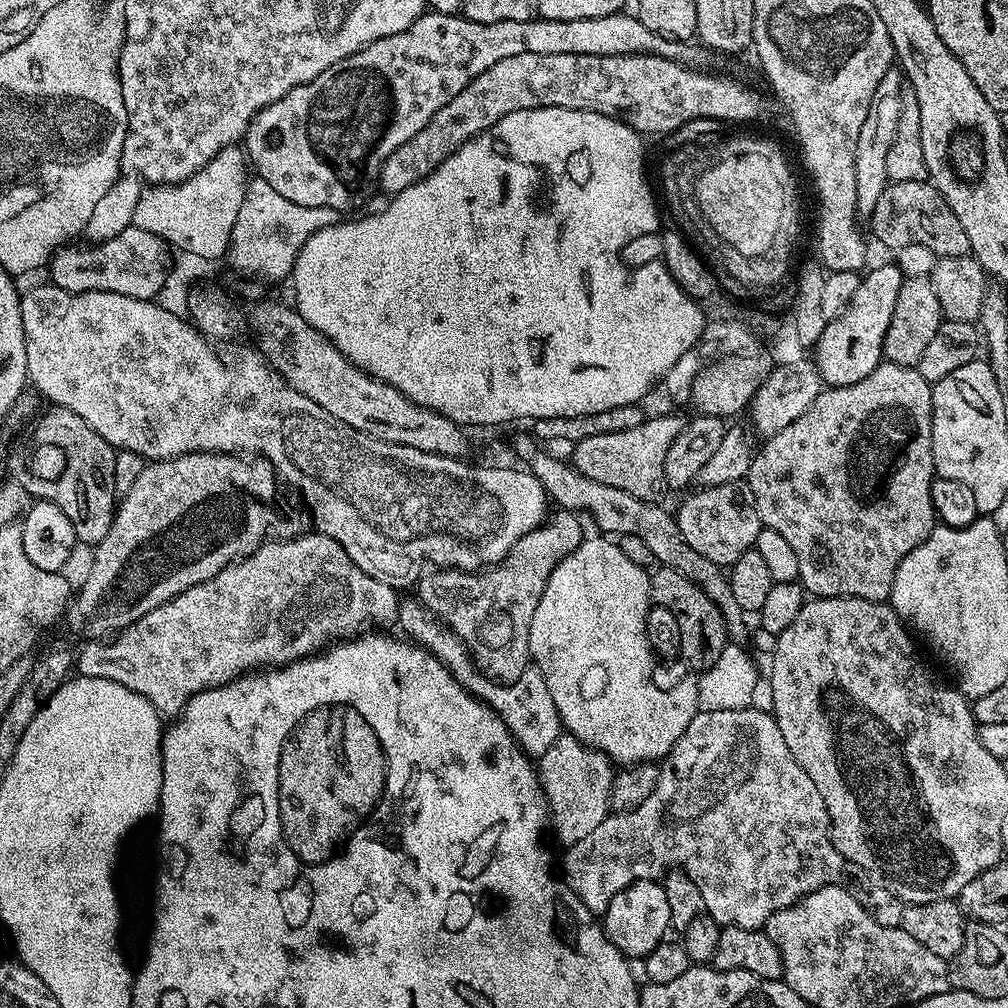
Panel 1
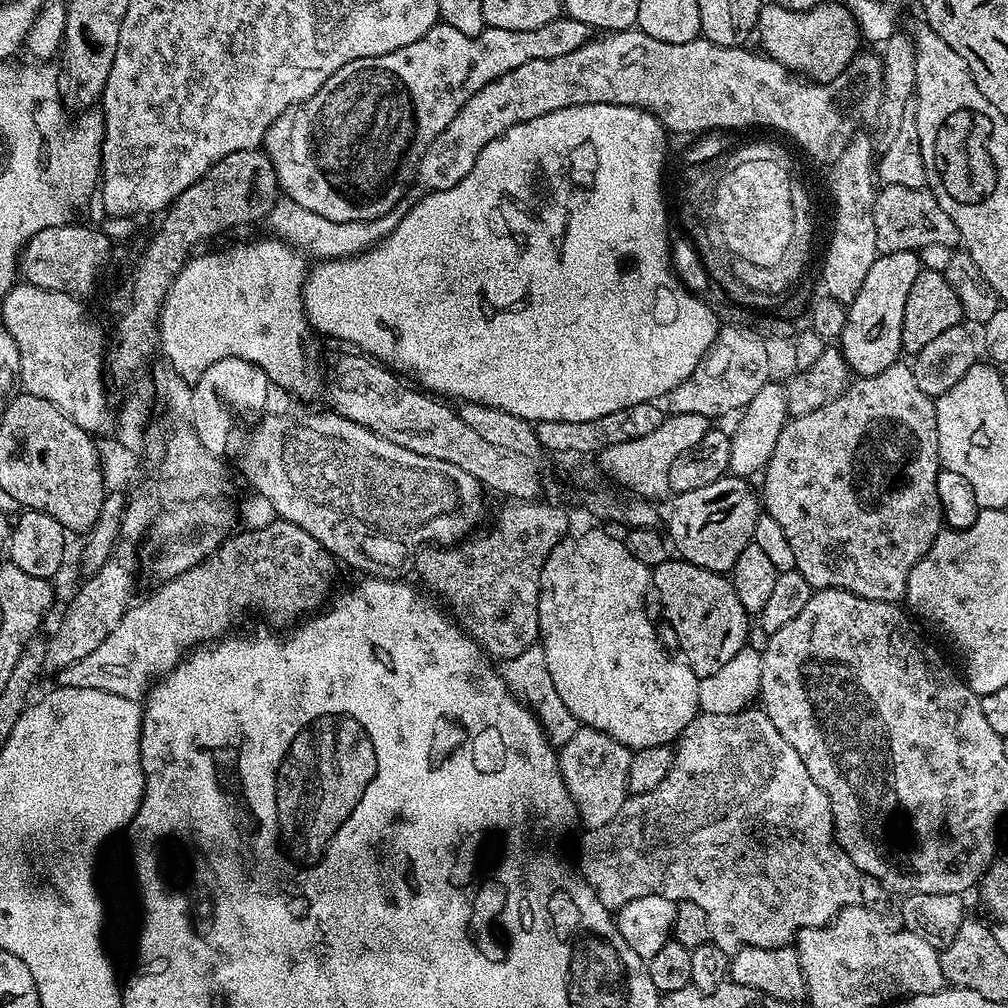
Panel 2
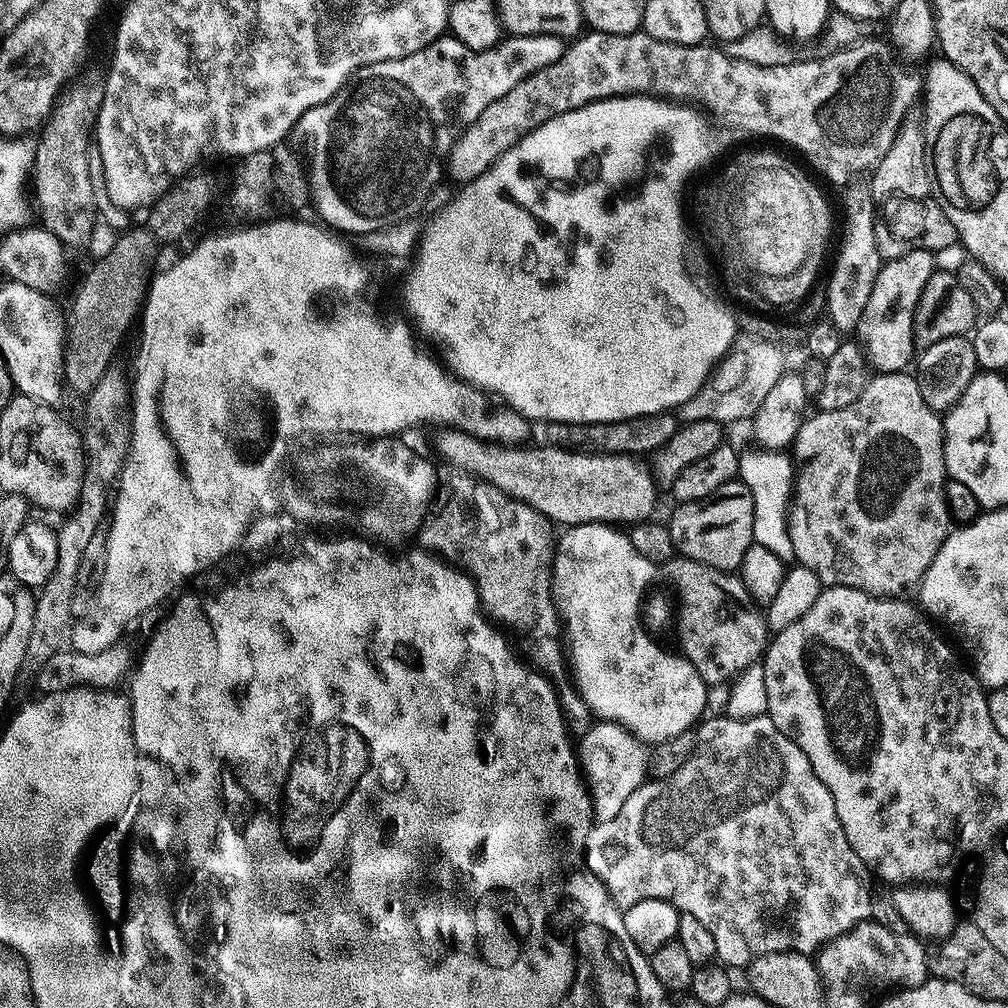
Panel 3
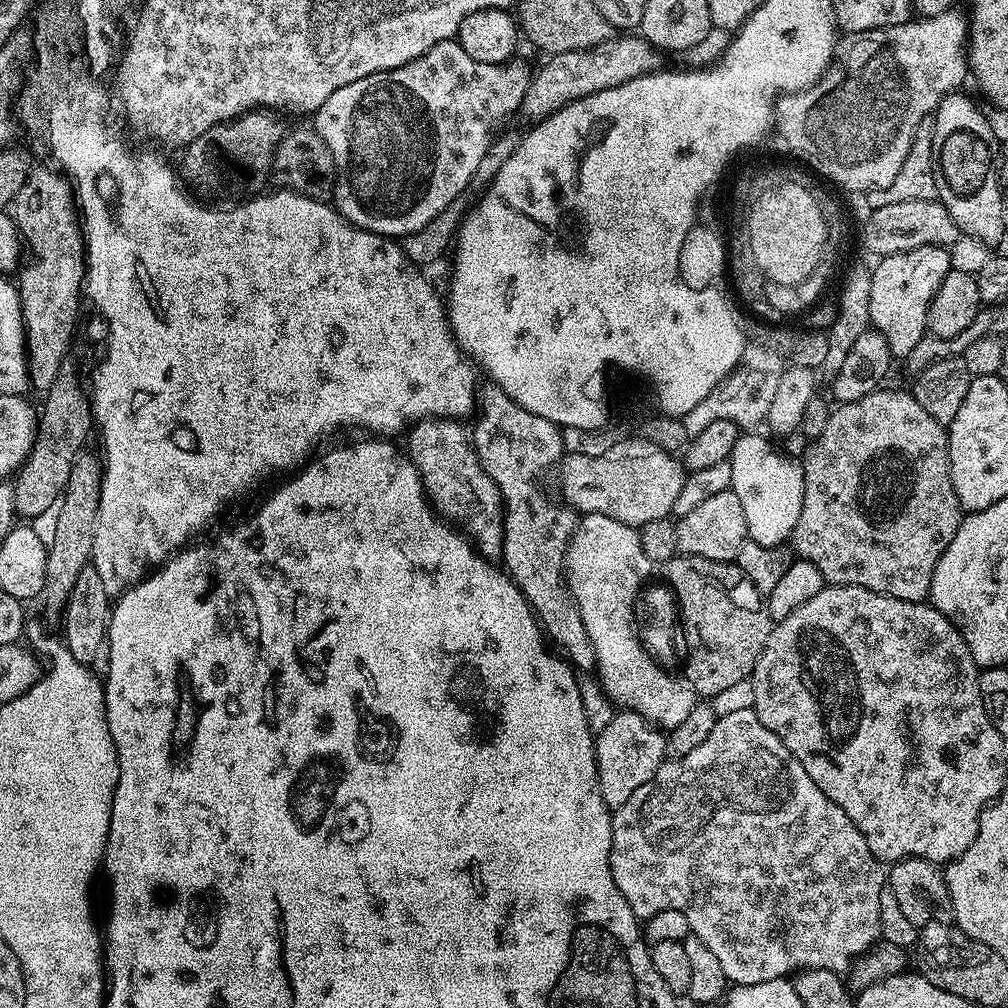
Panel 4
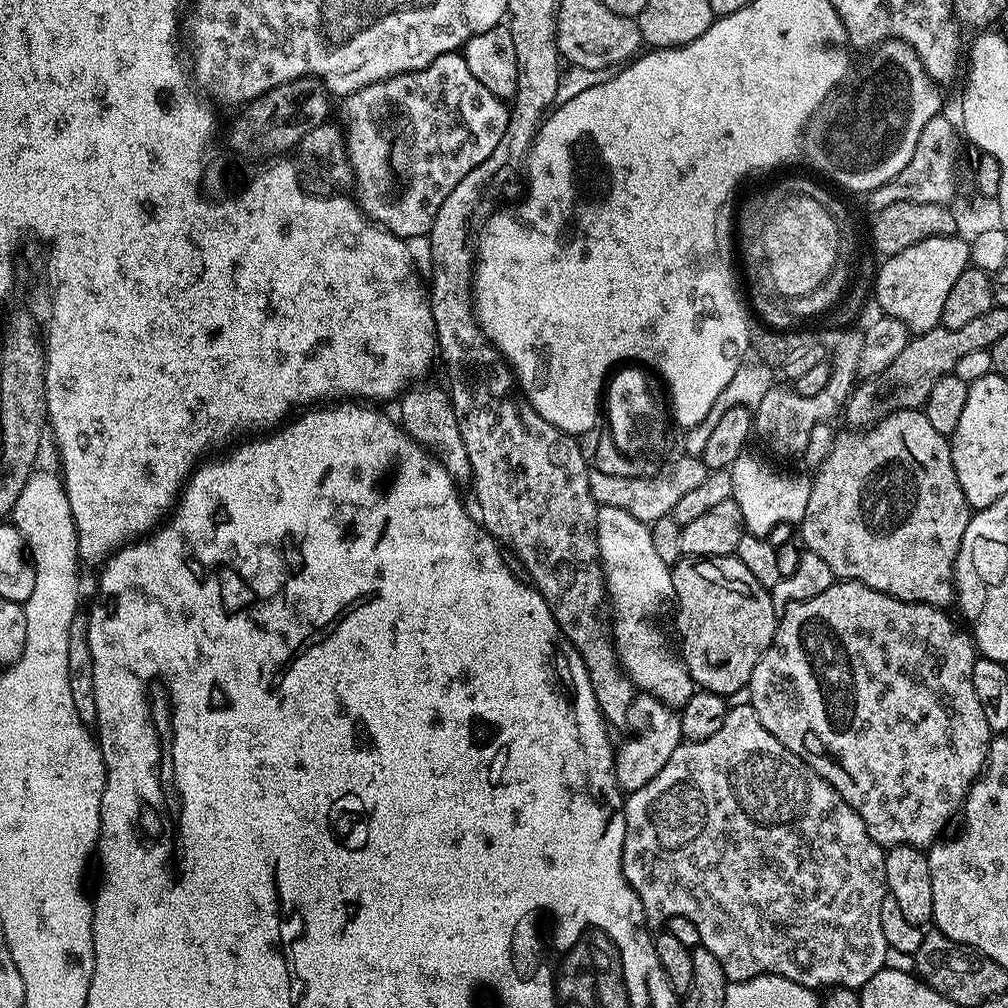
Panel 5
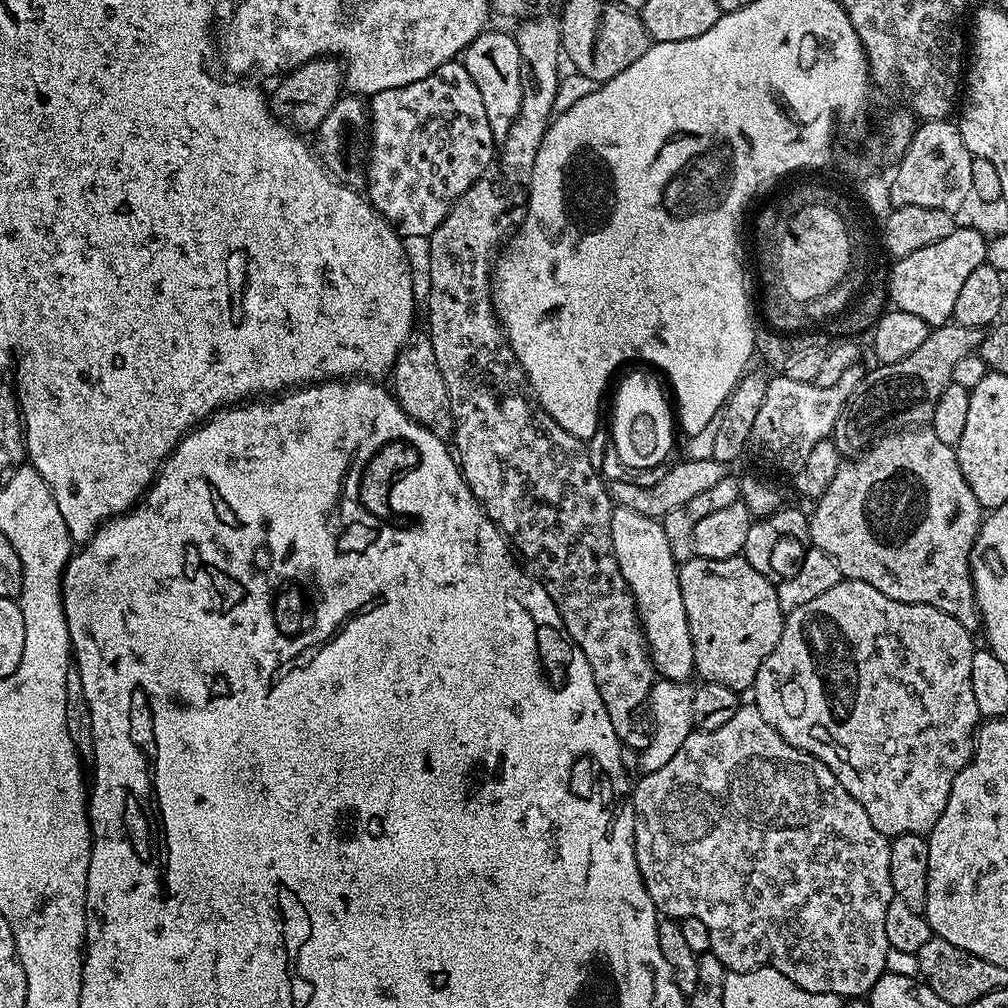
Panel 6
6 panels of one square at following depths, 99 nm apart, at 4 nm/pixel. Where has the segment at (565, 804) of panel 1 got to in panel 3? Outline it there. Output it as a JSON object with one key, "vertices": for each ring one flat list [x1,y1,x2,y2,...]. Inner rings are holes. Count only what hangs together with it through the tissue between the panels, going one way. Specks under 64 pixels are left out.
{"vertices":[[600,720,578,740,580,771,586,777,592,797,592,814,597,821,616,817,626,798,645,784,650,776,650,748,630,730,610,720]]}

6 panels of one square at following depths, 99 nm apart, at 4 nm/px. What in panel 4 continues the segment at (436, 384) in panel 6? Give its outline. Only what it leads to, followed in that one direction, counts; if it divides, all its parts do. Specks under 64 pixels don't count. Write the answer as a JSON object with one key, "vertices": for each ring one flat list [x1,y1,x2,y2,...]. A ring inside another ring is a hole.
{"vertices":[[441,416,421,418,407,429,406,455,419,470,425,495,437,513,458,526,481,556,496,558,504,546,504,513,500,491,482,470,469,433,459,420,444,420]]}

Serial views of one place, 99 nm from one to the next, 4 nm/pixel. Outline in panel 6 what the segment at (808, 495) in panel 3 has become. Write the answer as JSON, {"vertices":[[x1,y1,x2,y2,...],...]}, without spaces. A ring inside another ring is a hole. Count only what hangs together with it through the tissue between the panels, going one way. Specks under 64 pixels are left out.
{"vertices":[[917,426,911,430,894,432,891,436,882,436,863,454,841,463,834,478,830,481,830,486,827,486,826,492,815,501,814,506,816,509,812,512,812,521,809,524,807,521,806,524,806,536,808,532,809,538,812,539,811,547,830,554,830,558,834,558,834,562,838,562,841,577,866,582,870,586,874,586,874,590,882,590,882,594,886,594,886,598,894,598,898,602,934,606,934,610,942,610,942,614,950,614,950,618,958,618,958,622,962,622,962,626,966,626,966,630,970,633,975,633,981,627,980,610,976,606,976,595,972,585,970,554,980,529,982,509,978,498,974,498,974,490,970,490,966,478,962,478,955,447,938,439,938,434,934,434,931,427]]}

